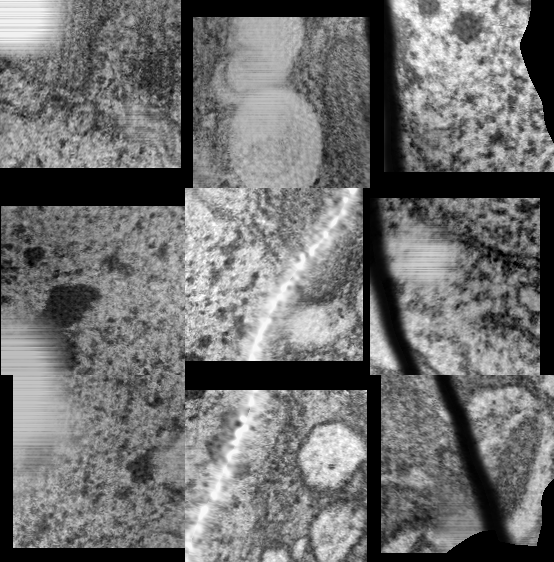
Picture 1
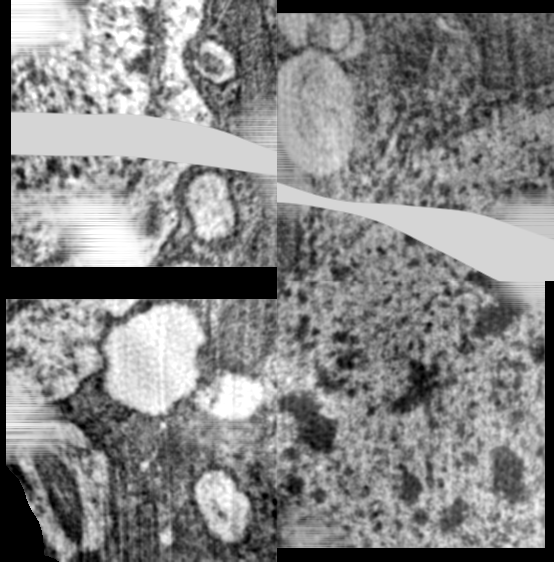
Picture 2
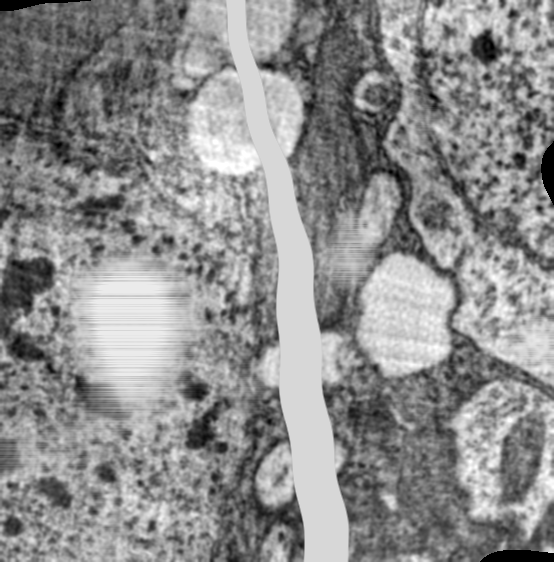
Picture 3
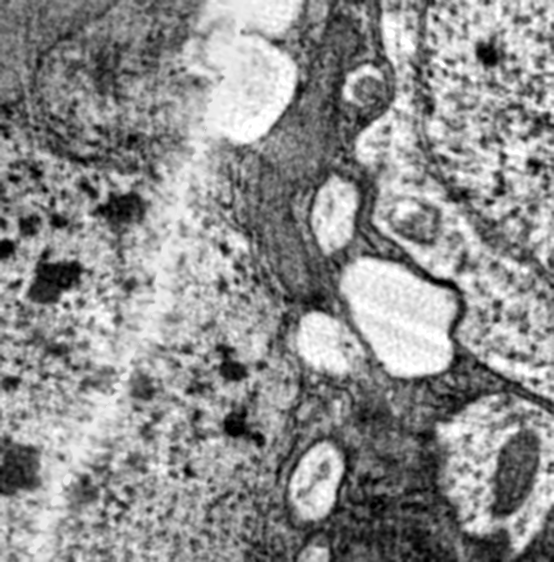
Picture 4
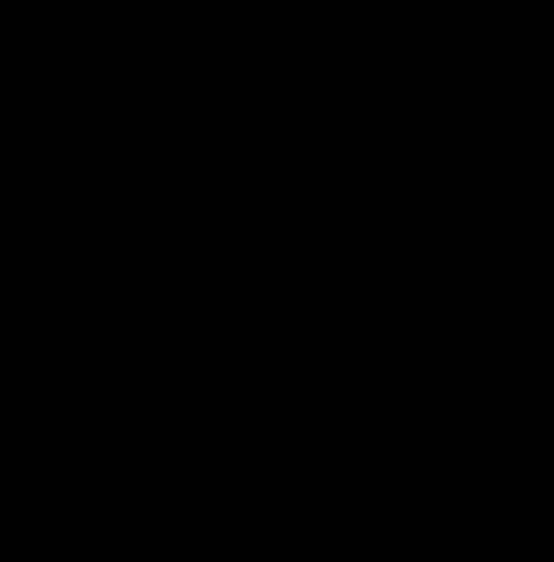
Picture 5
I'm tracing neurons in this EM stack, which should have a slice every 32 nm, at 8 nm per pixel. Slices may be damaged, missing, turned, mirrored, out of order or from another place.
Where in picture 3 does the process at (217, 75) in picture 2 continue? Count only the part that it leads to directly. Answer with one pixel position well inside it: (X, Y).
(376, 90)

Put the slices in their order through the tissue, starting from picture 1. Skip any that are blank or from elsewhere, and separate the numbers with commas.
1, 2, 3, 4

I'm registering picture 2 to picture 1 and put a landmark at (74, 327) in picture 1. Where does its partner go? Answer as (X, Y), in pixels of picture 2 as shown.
(480, 294)

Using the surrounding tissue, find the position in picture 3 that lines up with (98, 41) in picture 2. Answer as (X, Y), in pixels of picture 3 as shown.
(467, 92)

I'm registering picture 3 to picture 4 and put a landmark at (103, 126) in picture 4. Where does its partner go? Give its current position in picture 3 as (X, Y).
(104, 134)

